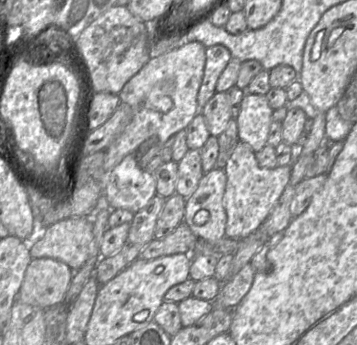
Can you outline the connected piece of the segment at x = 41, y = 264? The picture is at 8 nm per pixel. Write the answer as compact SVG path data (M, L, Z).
M34 258L25 271L19 302L43 310L65 302L74 271L53 258Z

